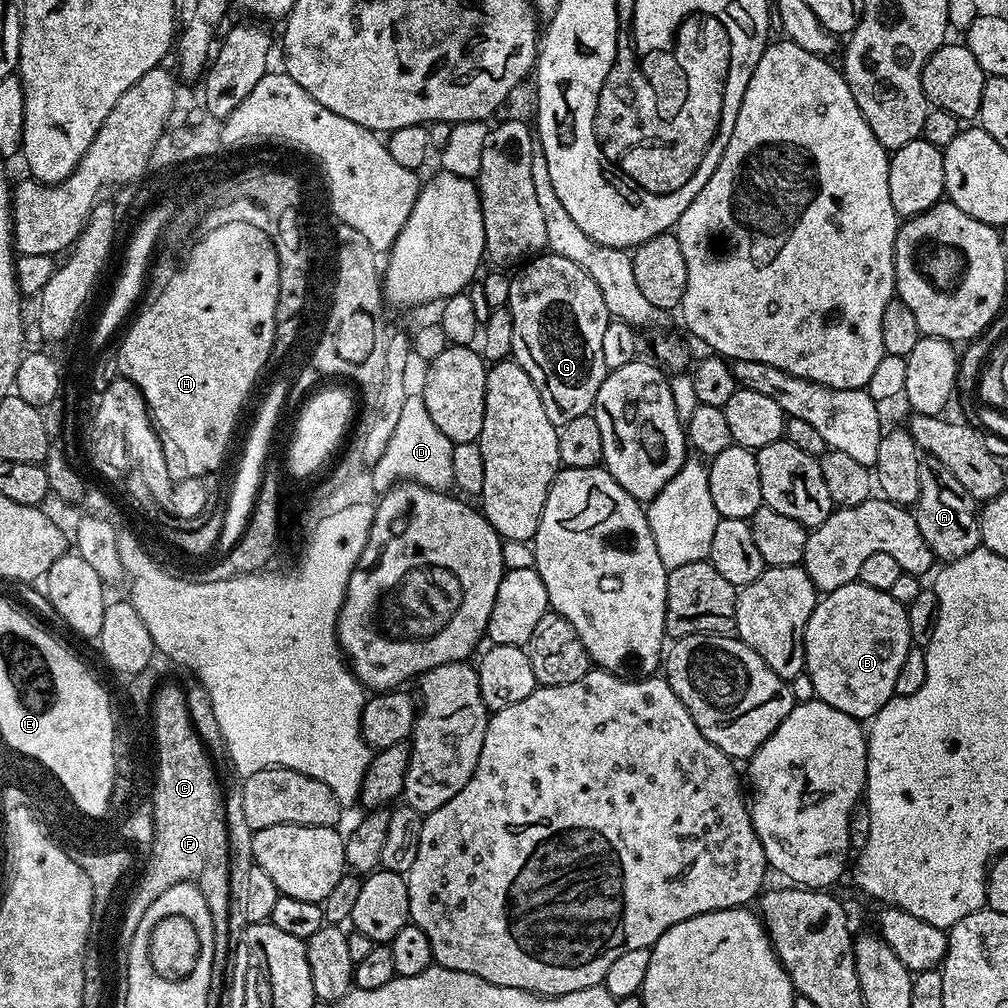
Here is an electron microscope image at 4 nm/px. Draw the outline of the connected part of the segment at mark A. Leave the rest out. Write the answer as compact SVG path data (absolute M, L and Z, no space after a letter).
M925 455L921 459L920 477L922 490L914 505L914 515L922 538L926 538L926 546L930 546L933 557L940 562L966 558L966 554L981 547L978 502L954 478L950 466L938 462L938 458Z

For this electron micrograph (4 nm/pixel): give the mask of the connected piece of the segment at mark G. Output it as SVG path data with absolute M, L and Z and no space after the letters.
M553 252L541 254L527 261L515 275L510 279L510 298L506 305L510 318L514 322L514 342L512 343L511 359L515 360L518 366L522 366L522 370L526 370L526 374L530 374L530 382L534 386L534 390L538 390L540 408L546 410L546 418L550 424L559 426L571 422L571 420L579 416L589 415L592 410L592 403L596 401L598 386L602 386L602 382L608 377L610 371L602 358L602 334L606 334L606 326L610 319L606 310L606 302L602 302L602 293L598 291L598 286L594 286L594 278L590 278L590 274L586 274L580 267L574 266L574 262L570 262L570 258L562 258Z

